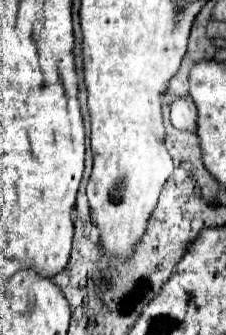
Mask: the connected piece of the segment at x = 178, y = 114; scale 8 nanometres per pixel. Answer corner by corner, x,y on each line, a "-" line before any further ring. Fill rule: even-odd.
181,98
177,102
171,104
171,124
177,130
187,130
187,132
195,132
197,128
197,110
195,104
189,98

